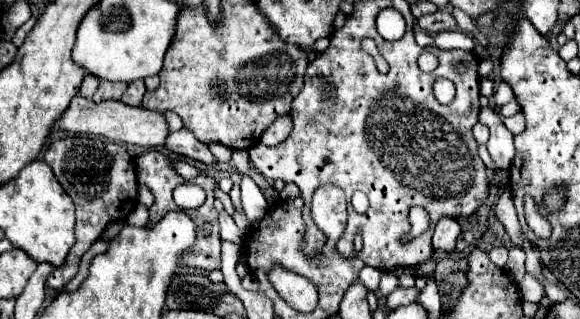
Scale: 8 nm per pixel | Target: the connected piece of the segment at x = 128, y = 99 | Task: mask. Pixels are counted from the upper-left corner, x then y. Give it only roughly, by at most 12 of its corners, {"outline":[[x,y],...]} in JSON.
{"outline":[[134,81],[122,95],[122,103],[140,105],[144,81]]}

